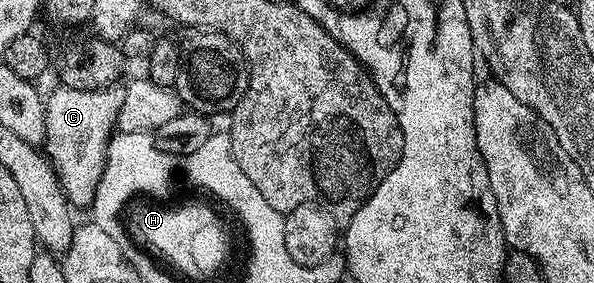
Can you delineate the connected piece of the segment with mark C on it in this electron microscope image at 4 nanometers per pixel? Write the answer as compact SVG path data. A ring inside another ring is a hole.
M57 86L52 95L47 96L45 107L45 137L42 147L45 156L49 159L54 173L57 175L61 189L65 191L67 202L73 207L89 208L95 199L96 189L103 171L106 169L107 147L115 132L119 108L124 105L123 86L110 86L106 89L88 91L87 89L72 89L66 86Z

